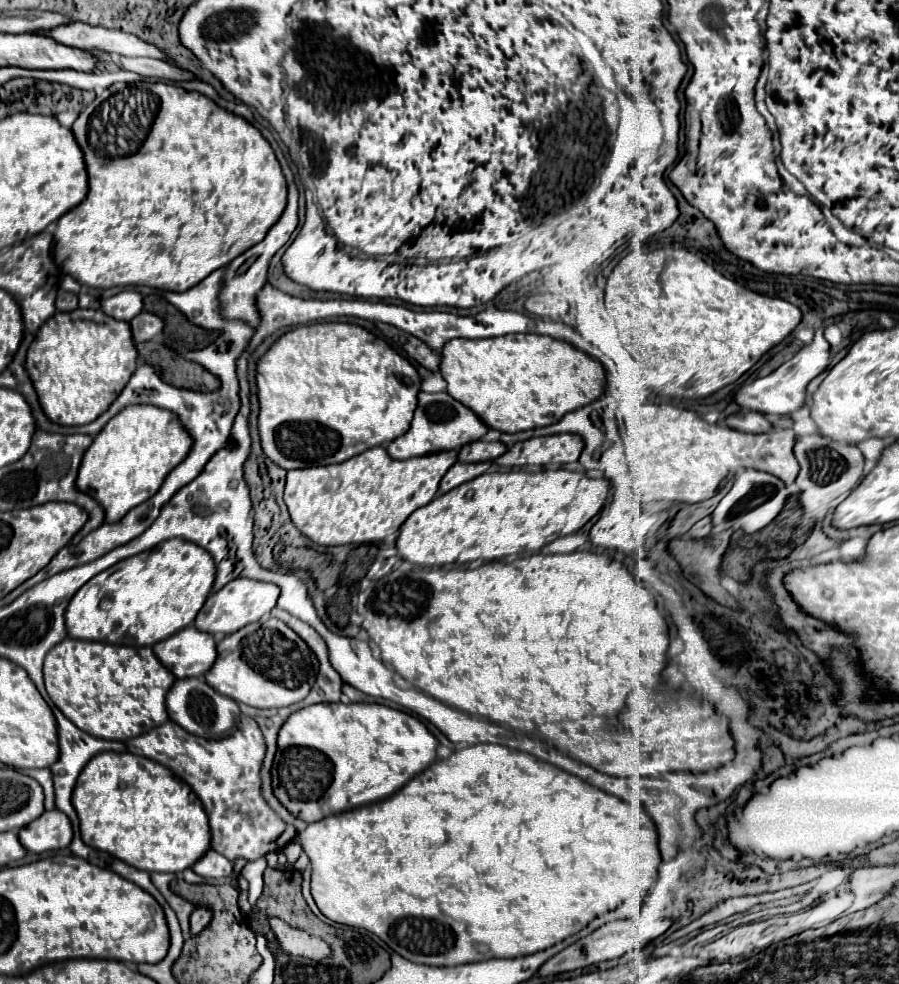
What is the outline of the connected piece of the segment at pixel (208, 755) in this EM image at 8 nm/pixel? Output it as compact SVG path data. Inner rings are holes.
M243 716L237 732L223 740L205 740L187 734L181 726L169 720L159 728L127 740L125 746L137 756L147 756L163 764L193 788L209 814L213 850L229 860L239 856L257 860L263 856L263 852L279 850L281 844L277 842L283 832L293 830L293 826L281 820L263 798L261 768L267 746L263 742L263 732L259 726L255 726L253 718Z

